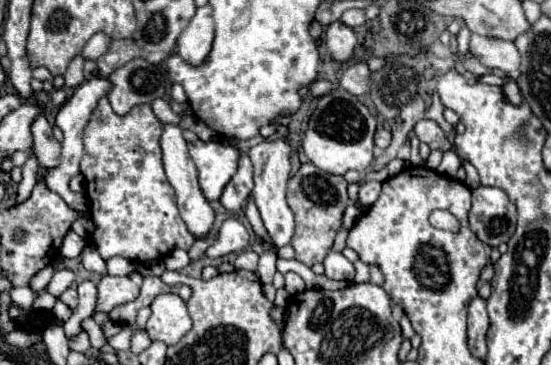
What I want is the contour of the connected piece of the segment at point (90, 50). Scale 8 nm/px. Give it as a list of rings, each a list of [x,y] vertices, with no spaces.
[[[97,33],[97,35],[93,35],[89,41],[87,41],[87,45],[83,47],[83,59],[89,59],[89,61],[95,61],[97,57],[101,57],[105,51],[107,51],[107,47],[109,47],[109,39],[111,37],[107,37],[105,33]]]

